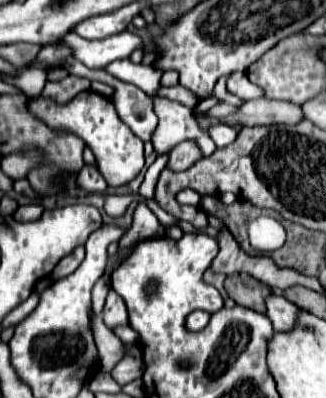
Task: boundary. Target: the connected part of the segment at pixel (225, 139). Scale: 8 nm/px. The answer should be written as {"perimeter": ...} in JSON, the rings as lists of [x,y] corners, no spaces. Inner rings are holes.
{"perimeter":[[[222,123],[212,125],[212,127],[208,129],[208,133],[210,133],[210,137],[214,139],[214,143],[216,143],[218,147],[230,145],[230,143],[236,139],[236,135],[238,135],[230,125],[222,125]]]}

